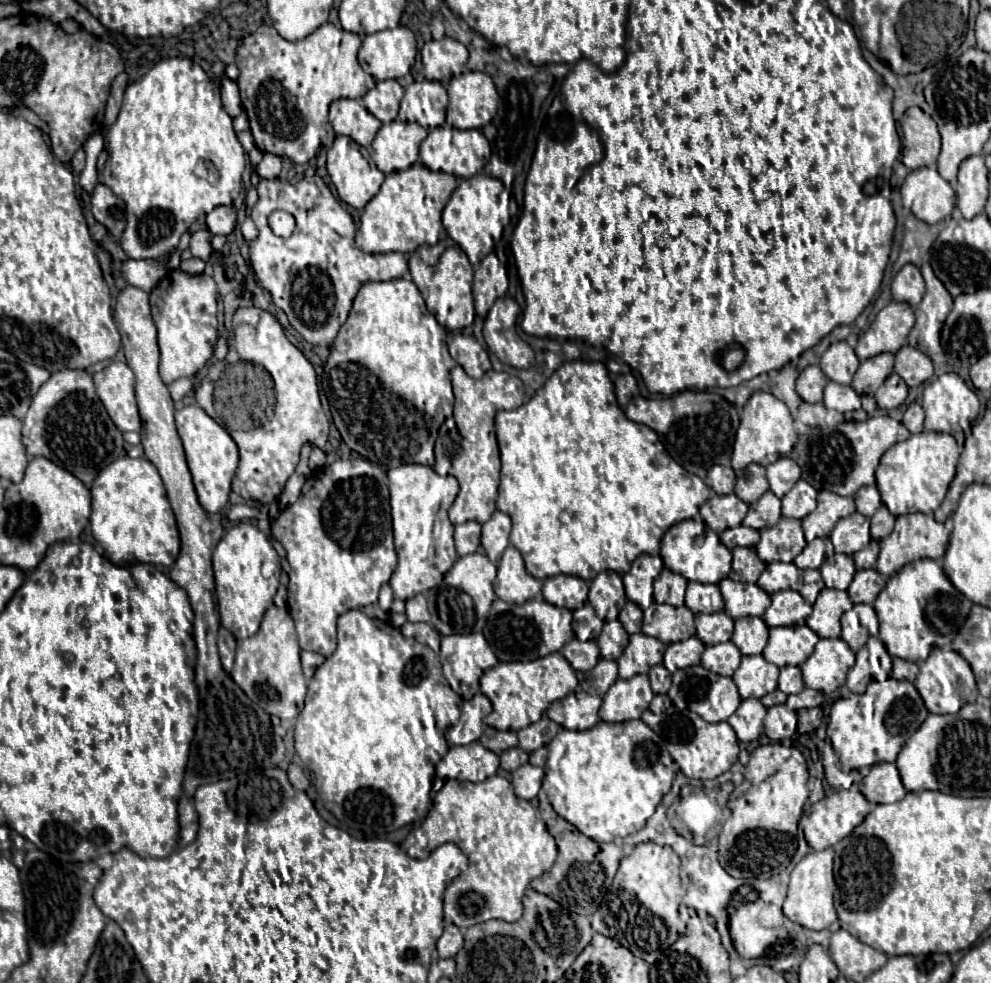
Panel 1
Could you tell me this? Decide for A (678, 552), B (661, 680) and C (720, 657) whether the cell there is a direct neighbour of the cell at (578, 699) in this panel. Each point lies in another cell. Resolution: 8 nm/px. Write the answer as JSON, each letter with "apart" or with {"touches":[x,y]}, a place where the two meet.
{"A":"apart","B":"apart","C":"apart"}

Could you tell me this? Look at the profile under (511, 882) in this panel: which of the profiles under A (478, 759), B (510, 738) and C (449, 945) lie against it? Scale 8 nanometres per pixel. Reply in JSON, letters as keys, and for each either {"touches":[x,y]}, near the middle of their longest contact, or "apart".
{"A":{"touches":[470,781]},"B":"apart","C":{"touches":[459,927]}}

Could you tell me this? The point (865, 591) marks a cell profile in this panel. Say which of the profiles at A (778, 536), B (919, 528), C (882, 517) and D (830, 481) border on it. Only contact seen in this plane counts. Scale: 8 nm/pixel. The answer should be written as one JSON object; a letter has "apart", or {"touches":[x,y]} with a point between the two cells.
{"A":"apart","B":{"touches":[881,572]},"C":"apart","D":"apart"}

